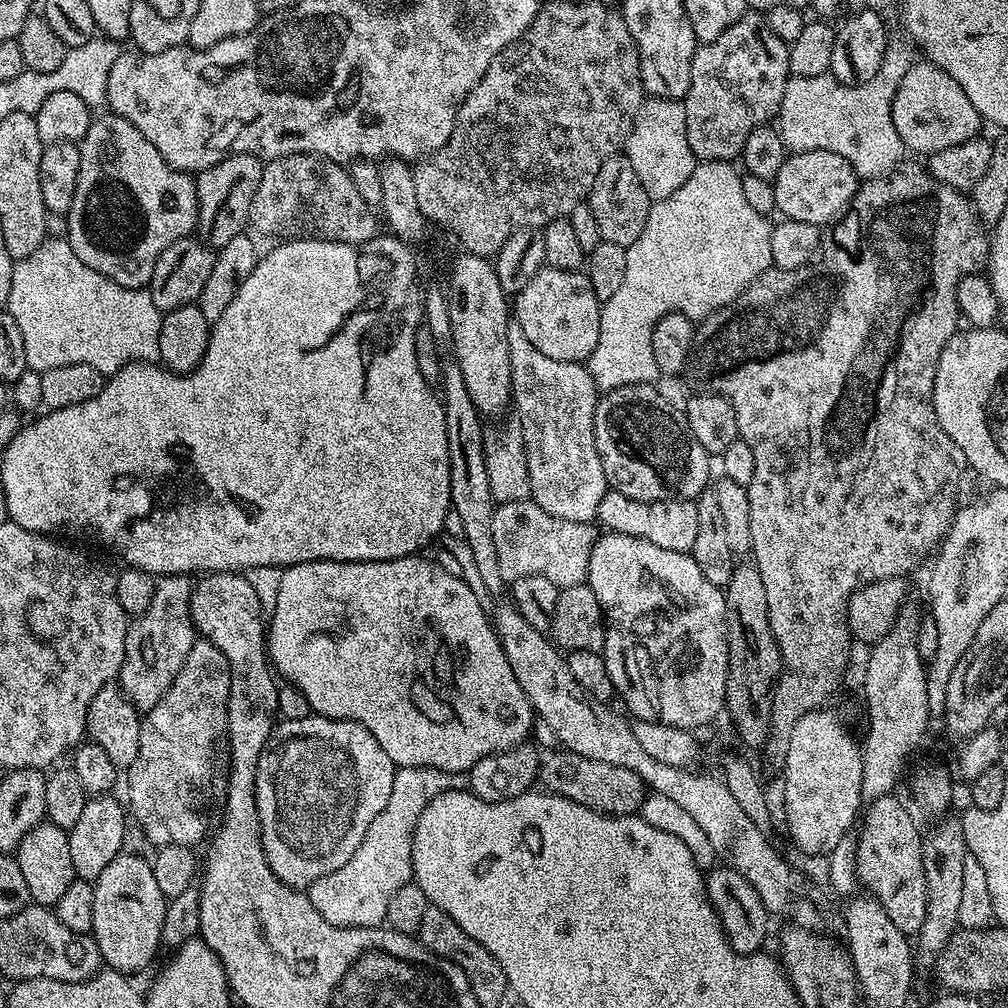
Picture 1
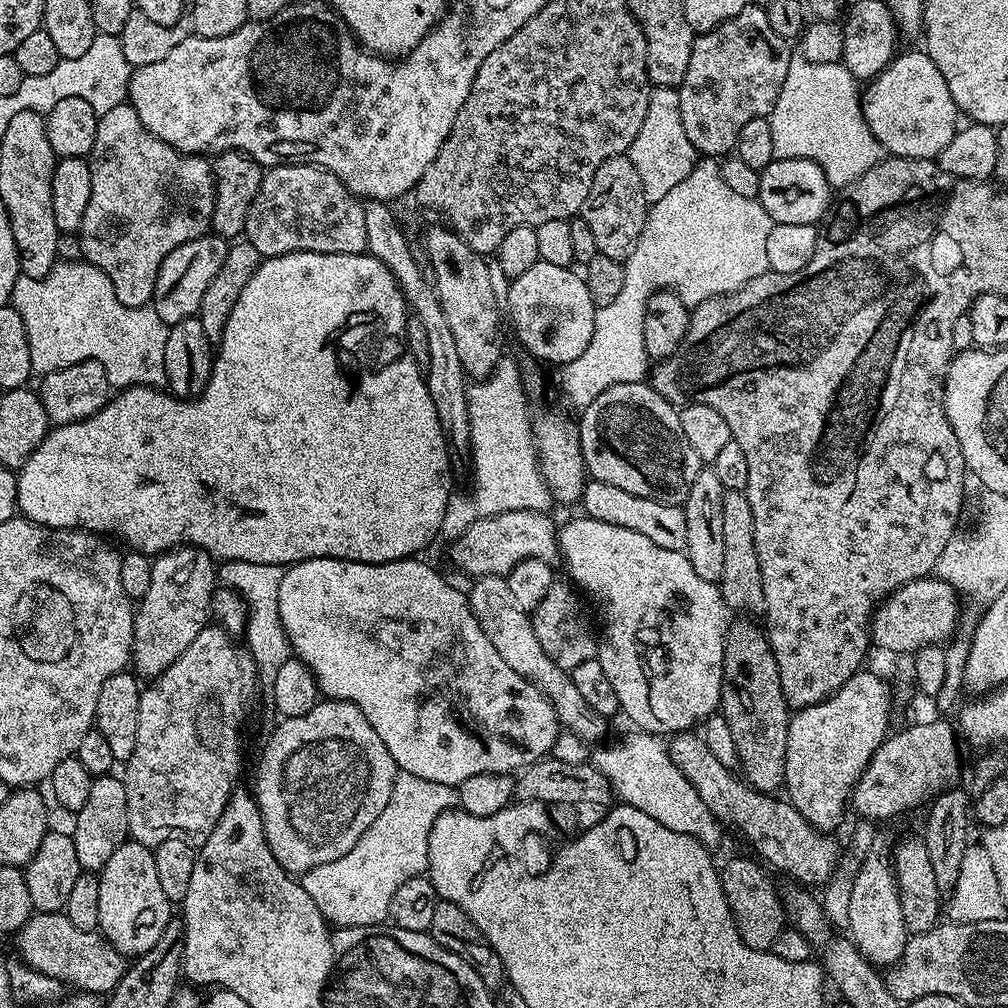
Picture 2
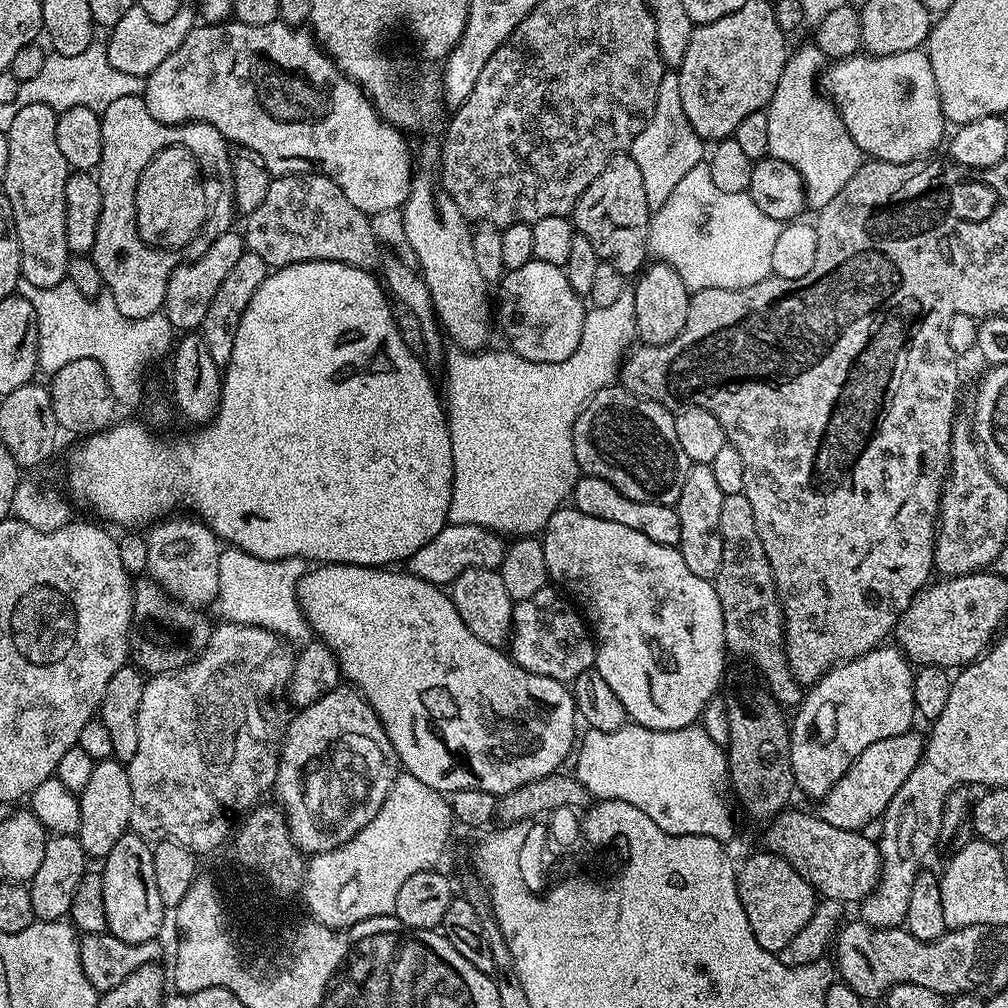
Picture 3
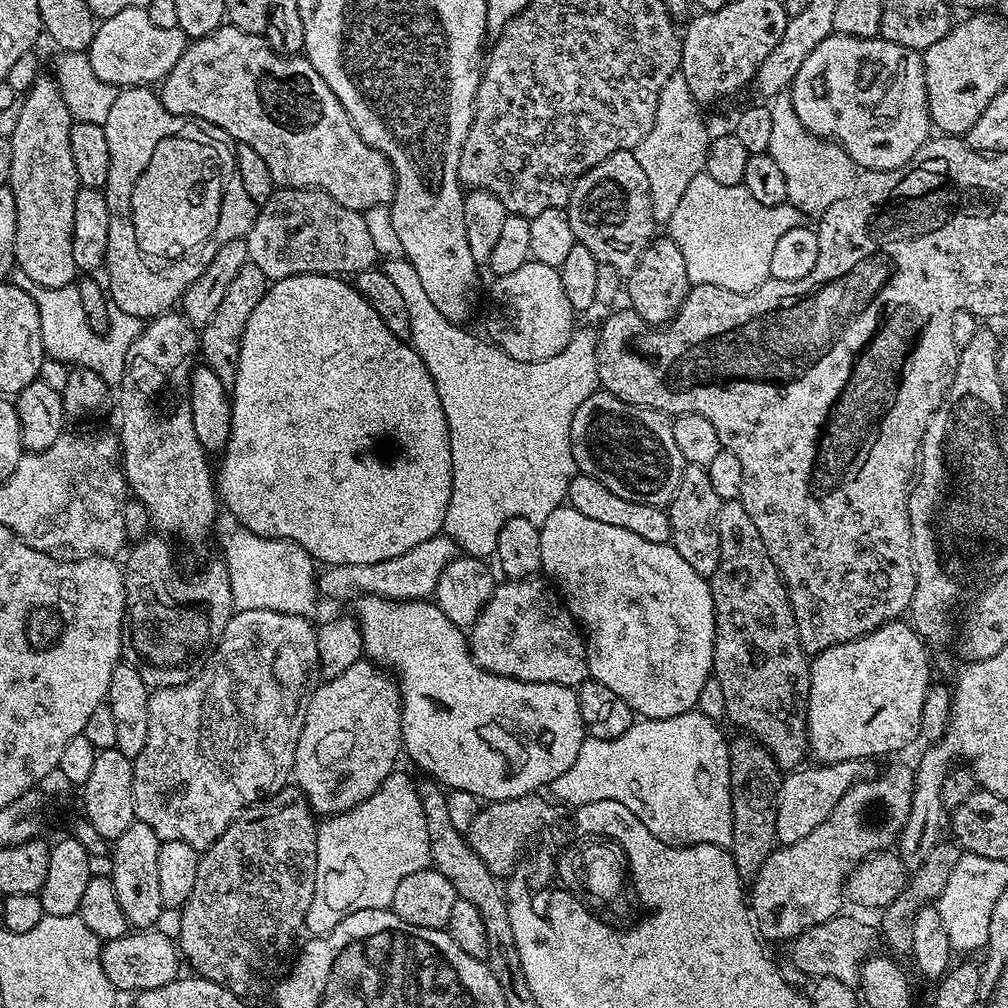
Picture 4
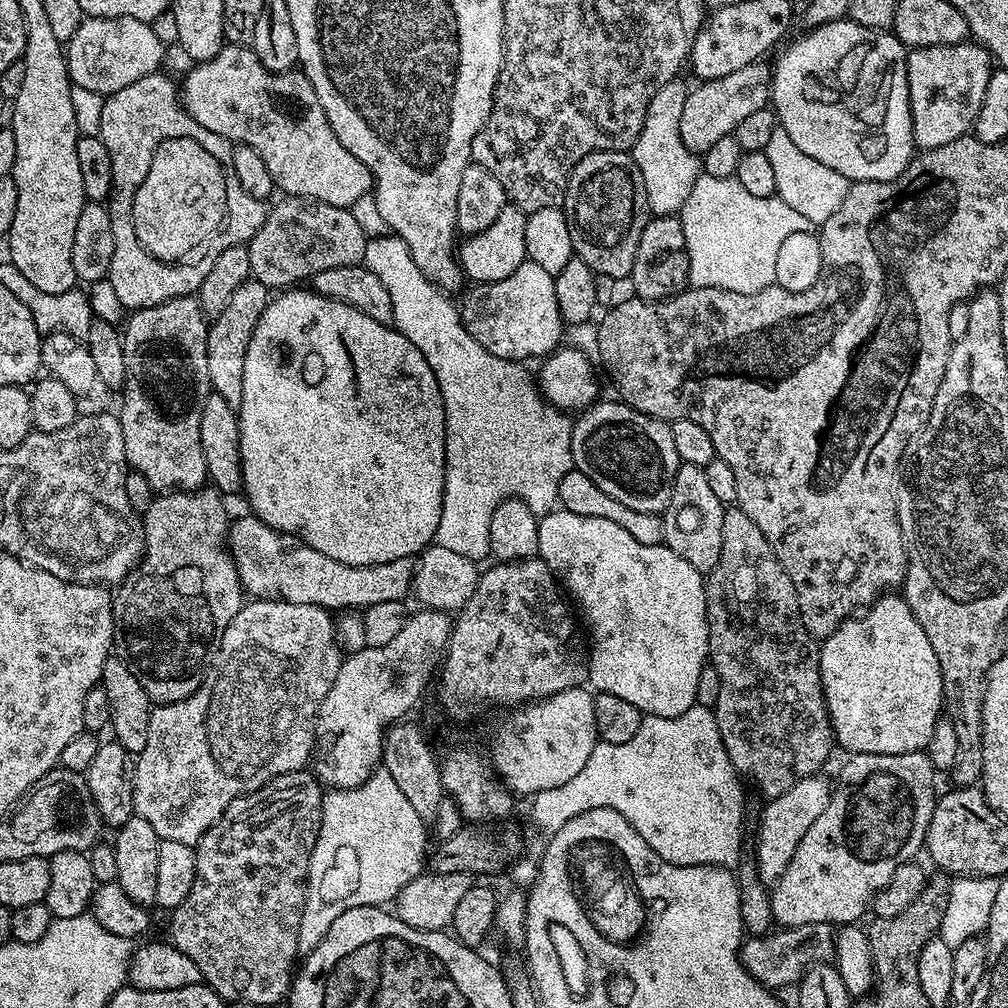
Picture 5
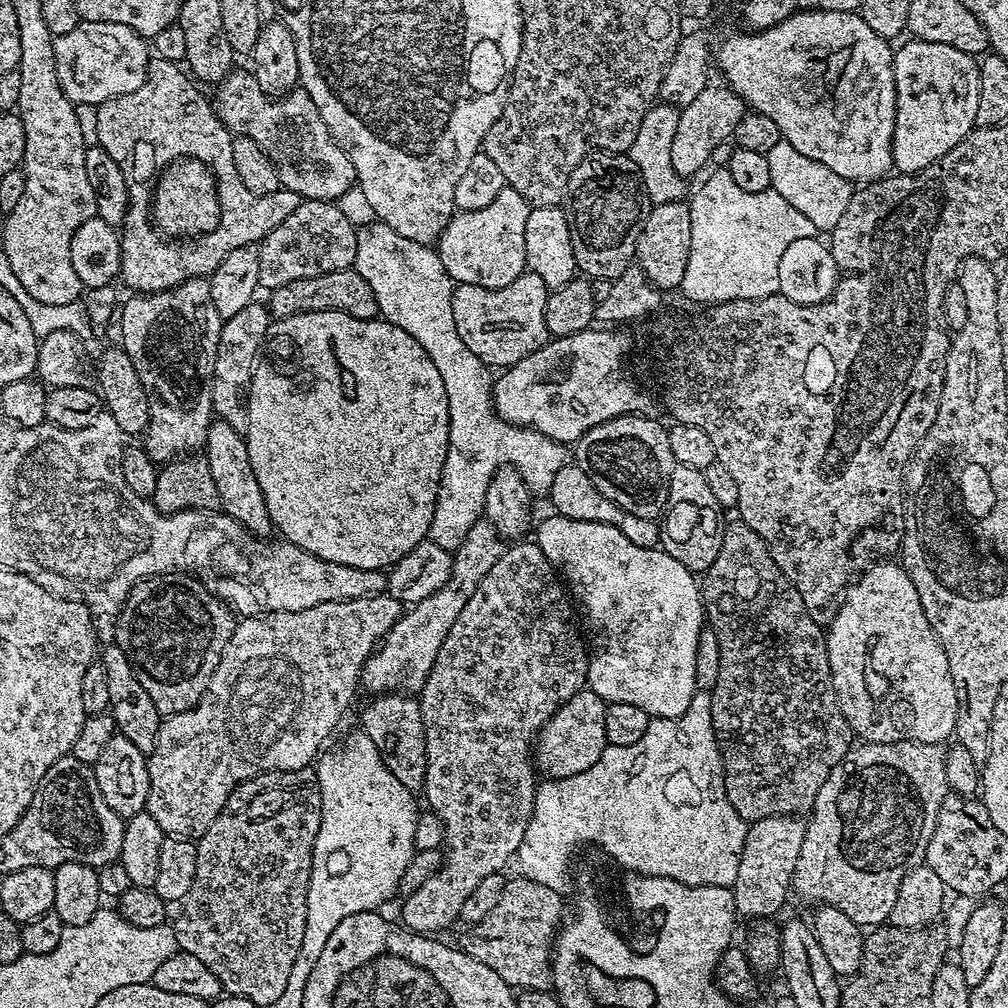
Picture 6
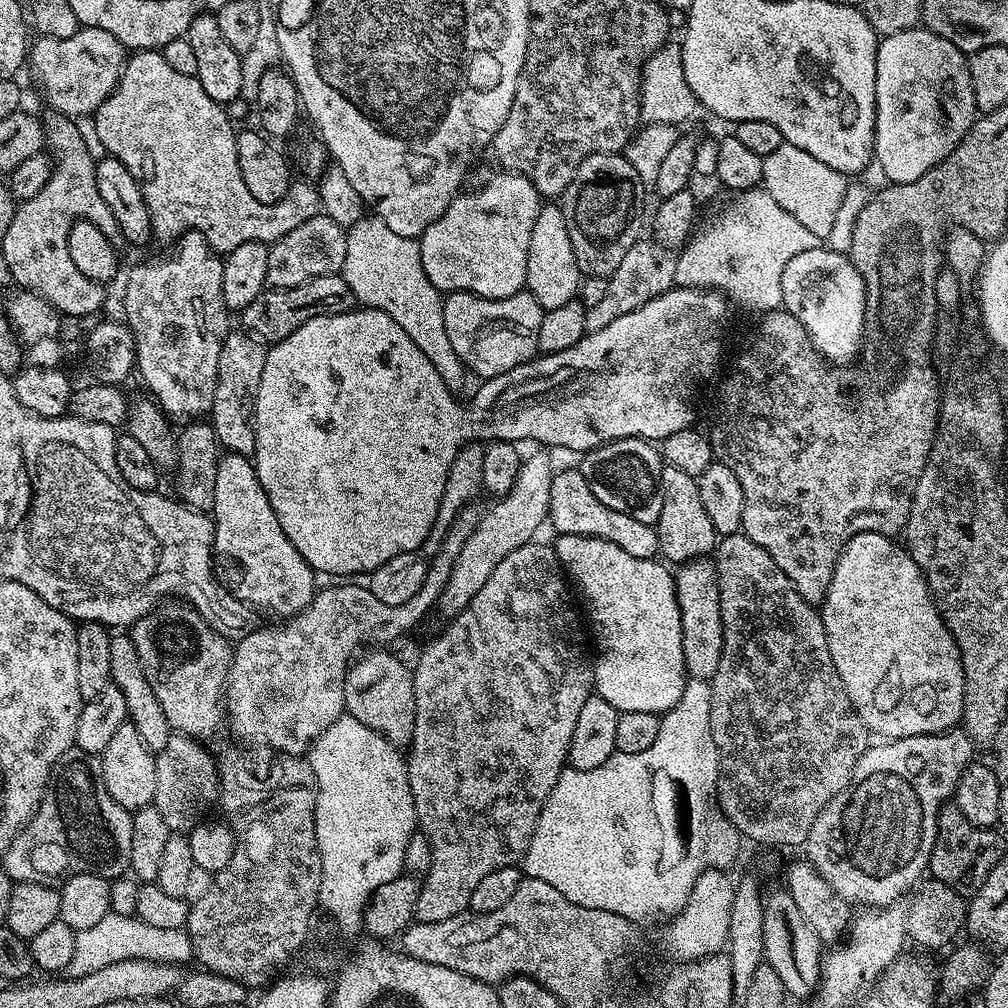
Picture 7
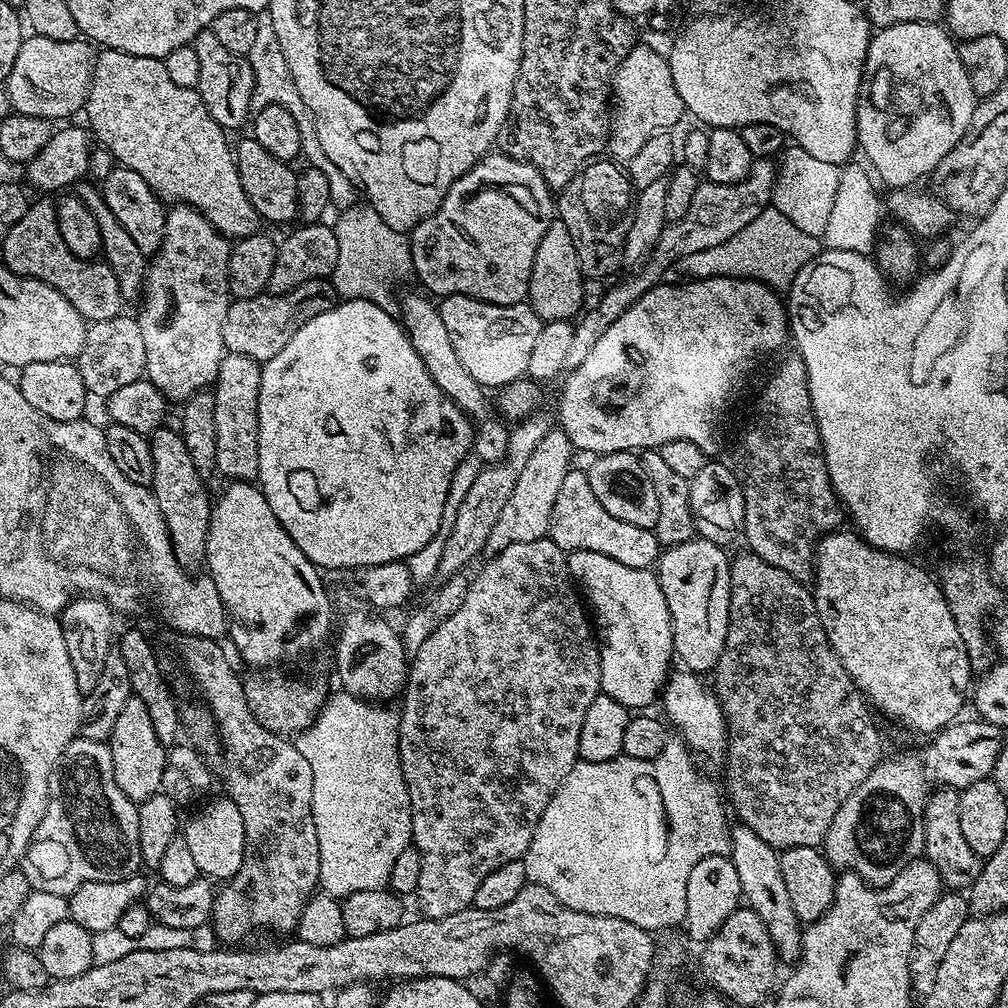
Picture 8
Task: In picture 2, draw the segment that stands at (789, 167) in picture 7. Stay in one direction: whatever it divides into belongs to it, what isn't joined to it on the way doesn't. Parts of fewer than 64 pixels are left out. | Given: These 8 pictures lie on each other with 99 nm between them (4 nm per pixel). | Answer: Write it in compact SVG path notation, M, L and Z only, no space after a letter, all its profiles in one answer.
M803 58L792 59L790 70L786 70L786 82L782 82L782 90L778 94L778 102L774 102L772 107L770 130L774 134L776 159L813 160L822 166L833 189L842 190L885 159L886 153L864 121L861 93L844 92L845 77L832 76L832 72L834 68L830 64L811 64Z

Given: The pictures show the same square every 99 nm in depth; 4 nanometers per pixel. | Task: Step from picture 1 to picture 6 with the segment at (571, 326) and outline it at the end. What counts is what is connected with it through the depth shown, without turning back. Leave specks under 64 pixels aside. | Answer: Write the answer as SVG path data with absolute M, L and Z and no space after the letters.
M527 270L514 278L510 286L501 288L456 284L452 290L452 313L458 338L466 342L466 350L493 369L507 370L519 364L522 358L534 354L534 350L550 339L546 330L549 291L538 274Z

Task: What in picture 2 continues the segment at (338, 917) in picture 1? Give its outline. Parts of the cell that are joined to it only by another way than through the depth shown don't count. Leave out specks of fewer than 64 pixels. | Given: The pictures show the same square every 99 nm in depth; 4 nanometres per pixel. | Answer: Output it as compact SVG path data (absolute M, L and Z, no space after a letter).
M397 771L386 810L382 810L382 814L370 822L370 830L358 838L354 850L350 850L350 854L342 854L342 858L334 858L334 862L326 862L326 866L314 866L314 870L303 873L302 883L306 894L314 898L314 906L318 906L324 919L337 928L385 923L389 919L390 898L394 898L398 886L428 871L428 835L434 822L443 812L453 811L459 803L460 793L453 785L430 782L430 778L418 778L418 774Z

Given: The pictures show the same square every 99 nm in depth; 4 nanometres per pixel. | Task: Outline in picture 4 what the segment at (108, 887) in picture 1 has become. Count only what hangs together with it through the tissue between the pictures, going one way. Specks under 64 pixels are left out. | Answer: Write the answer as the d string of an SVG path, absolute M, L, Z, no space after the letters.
M135 819L117 840L110 852L112 869L110 875L118 906L129 925L136 930L148 930L165 911L162 894L158 891L158 846L159 838L146 826L146 822Z

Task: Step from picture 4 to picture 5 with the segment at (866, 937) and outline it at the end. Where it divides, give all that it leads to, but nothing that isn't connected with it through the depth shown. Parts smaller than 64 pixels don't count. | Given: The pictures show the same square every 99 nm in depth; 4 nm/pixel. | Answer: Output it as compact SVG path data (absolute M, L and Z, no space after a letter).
M803 924L797 928L780 928L767 936L748 936L740 946L740 961L744 969L766 988L779 990L787 984L795 984L808 968L815 964L827 964L836 954L836 932L831 924Z

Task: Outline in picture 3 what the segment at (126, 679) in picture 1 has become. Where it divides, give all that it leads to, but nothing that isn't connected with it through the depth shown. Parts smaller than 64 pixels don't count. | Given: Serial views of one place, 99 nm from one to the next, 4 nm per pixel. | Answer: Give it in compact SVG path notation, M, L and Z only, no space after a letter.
M180 515L161 519L147 529L147 575L160 585L160 589L167 596L177 600L179 604L187 604L189 608L200 610L205 607L203 604L211 605L219 594L218 558L222 541L203 520L191 515Z

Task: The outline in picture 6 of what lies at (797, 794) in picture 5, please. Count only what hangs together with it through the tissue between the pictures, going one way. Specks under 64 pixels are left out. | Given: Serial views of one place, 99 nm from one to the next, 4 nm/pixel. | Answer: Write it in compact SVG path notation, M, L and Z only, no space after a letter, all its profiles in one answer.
M799 815L775 816L749 823L746 842L742 846L742 862L738 862L738 878L731 886L741 917L776 918L780 907L787 902L798 854L802 854L802 838L806 838L806 824L800 819Z

